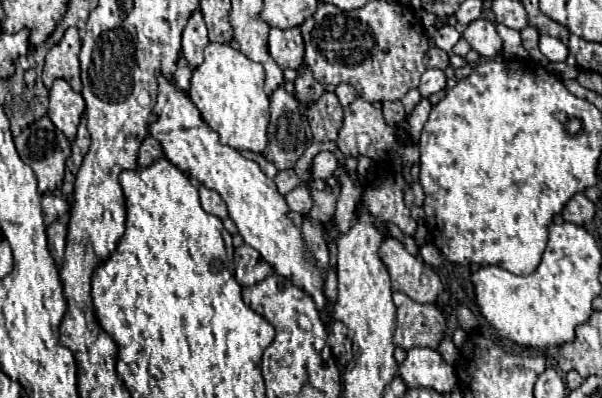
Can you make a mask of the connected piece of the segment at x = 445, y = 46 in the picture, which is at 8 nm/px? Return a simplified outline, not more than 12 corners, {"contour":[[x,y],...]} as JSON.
{"contour":[[441,26],[433,42],[437,48],[451,52],[461,32],[453,26]]}

